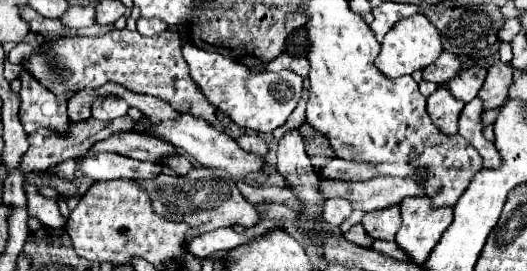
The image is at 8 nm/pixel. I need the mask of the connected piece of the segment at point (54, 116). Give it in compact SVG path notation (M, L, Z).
M22 71L20 79L22 79L20 121L24 125L24 131L34 133L34 129L38 127L50 127L50 129L66 127L68 99L54 95L28 71Z

